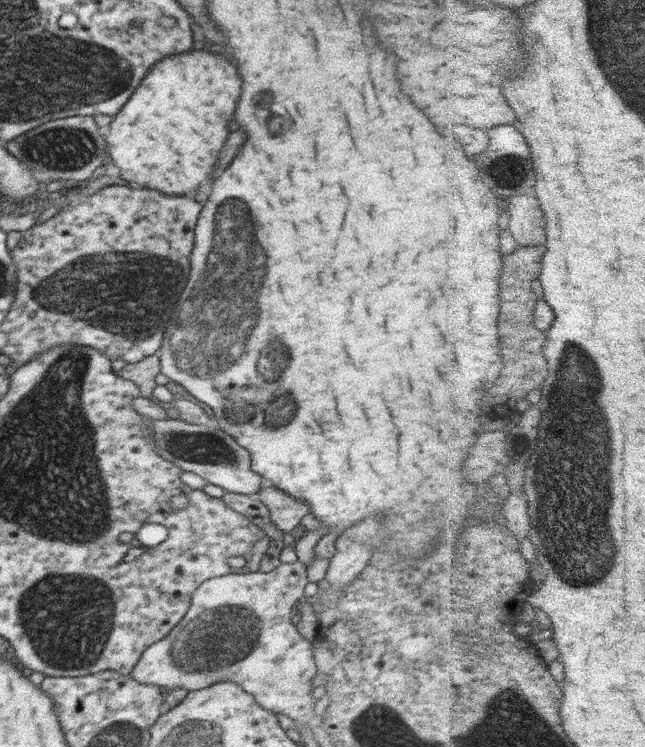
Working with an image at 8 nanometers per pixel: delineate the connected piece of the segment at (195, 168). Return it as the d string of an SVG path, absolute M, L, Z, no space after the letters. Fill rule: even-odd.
M192 50L188 54L169 54L150 67L128 104L124 104L120 114L114 116L105 139L107 157L120 168L121 178L134 187L152 188L168 196L183 196L193 192L210 178L220 148L228 140L228 126L240 92L242 80L236 68L222 56Z

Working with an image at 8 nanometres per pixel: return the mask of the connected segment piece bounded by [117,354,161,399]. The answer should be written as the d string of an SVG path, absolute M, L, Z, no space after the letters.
M150 355L135 363L127 363L118 376L132 381L140 389L140 397L144 399L153 398L153 390L156 388L156 376L160 374L161 366L157 355Z

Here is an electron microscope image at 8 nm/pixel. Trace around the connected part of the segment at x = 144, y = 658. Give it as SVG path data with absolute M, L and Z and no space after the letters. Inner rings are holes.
M300 561L295 563L281 563L274 570L270 572L256 572L242 574L241 572L232 572L228 575L217 576L208 580L205 580L200 586L193 592L191 605L187 610L187 613L183 616L183 619L172 628L168 634L154 644L151 644L141 654L136 667L133 668L130 676L135 678L139 683L166 686L168 690L174 690L175 688L183 688L184 690L192 690L192 680L196 680L196 688L200 688L200 682L204 682L204 688L208 688L216 683L231 682L239 684L246 692L252 693L255 701L264 706L266 710L274 712L275 714L282 714L282 716L288 716L294 720L298 730L301 725L308 725L309 727L313 723L313 717L315 714L315 704L317 699L312 695L313 686L311 680L317 675L317 667L315 664L315 648L314 643L304 638L304 636L298 633L296 625L292 623L292 610L296 606L296 602L304 596L304 587L308 584L307 567Z

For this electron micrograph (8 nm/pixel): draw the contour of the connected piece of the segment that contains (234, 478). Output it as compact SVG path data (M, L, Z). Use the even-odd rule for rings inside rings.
M150 419L154 449L162 459L174 463L186 472L194 472L207 484L220 486L225 492L243 495L258 494L264 478L252 468L252 458L228 433L217 428L207 428L178 420Z

